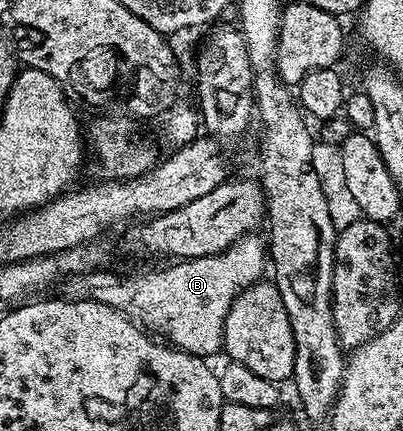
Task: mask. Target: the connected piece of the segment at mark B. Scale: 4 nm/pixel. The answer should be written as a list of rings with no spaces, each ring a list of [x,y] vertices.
[[[255,234],[242,236],[233,246],[218,252],[216,256],[180,259],[168,263],[171,265],[160,272],[145,272],[132,280],[104,270],[64,276],[61,296],[64,300],[96,300],[105,306],[113,306],[144,329],[168,336],[171,339],[168,341],[180,352],[211,358],[215,351],[218,353],[222,349],[225,318],[235,299],[250,284],[258,284],[264,279],[263,267],[268,267],[269,252],[264,241],[262,244],[257,237]]]

